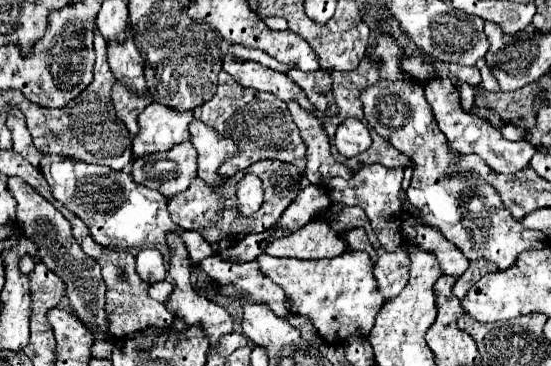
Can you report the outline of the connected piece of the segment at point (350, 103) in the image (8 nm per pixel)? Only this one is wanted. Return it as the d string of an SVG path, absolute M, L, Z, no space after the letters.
M364 59L360 63L360 67L356 67L354 71L334 71L332 69L328 73L332 77L332 93L334 93L334 101L338 105L338 113L336 115L322 115L320 121L322 121L322 127L328 133L328 139L332 143L336 127L346 117L356 117L366 123L358 95L362 89L366 89L374 81L380 81L380 75L368 59Z

